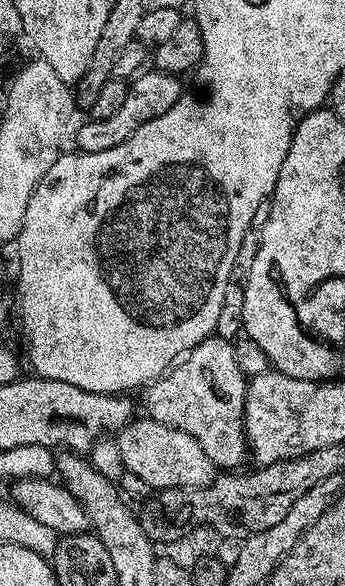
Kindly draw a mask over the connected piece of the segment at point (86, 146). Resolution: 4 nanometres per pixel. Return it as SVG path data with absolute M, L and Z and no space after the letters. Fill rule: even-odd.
M151 68L140 73L130 83L127 99L125 104L121 104L121 109L105 120L96 118L87 120L87 123L79 131L77 131L78 129L74 131L73 142L75 138L76 144L79 145L76 147L85 154L105 152L105 148L117 148L117 144L129 140L133 136L133 132L137 132L137 128L141 128L141 124L161 116L161 112L169 112L169 108L173 108L173 104L177 104L177 100L185 92L185 86L179 82L182 81L176 75L167 74L163 70Z

